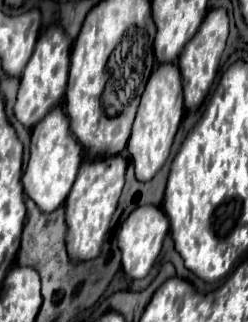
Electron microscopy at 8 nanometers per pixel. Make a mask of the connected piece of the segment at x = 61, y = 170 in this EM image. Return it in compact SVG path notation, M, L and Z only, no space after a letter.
M62 107L52 109L34 129L32 129L32 143L30 143L30 163L22 175L26 195L40 207L42 213L52 213L60 205L64 205L76 175L82 163L82 147L74 141L68 125L68 117Z

